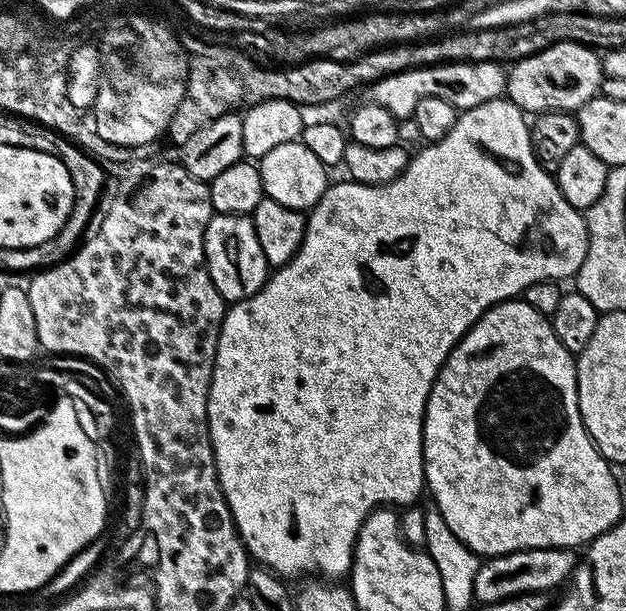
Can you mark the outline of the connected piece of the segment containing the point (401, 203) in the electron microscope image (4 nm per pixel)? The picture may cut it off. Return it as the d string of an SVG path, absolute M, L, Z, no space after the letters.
M507 97L495 98L486 104L478 104L478 108L470 108L463 111L457 117L454 128L442 136L442 140L421 145L417 154L413 153L408 159L408 166L398 175L393 182L385 186L367 186L361 182L343 180L337 184L329 185L322 197L312 207L306 218L304 239L300 245L300 251L292 257L284 266L273 269L264 287L254 296L244 298L241 302L229 305L224 315L224 323L220 329L220 339L216 349L216 363L212 373L212 383L208 389L208 431L212 441L212 455L216 461L216 471L222 492L226 496L226 504L232 513L232 519L236 525L236 531L244 542L244 549L248 551L248 557L253 563L261 567L267 567L277 576L285 579L296 578L299 574L329 574L329 579L336 580L339 574L347 575L352 568L352 557L356 551L356 537L367 520L368 515L381 508L407 508L417 501L416 498L426 490L424 481L424 413L430 396L430 388L442 368L442 364L448 359L448 353L455 348L461 338L467 334L468 329L484 315L484 311L496 306L500 302L507 302L523 295L525 288L535 282L551 282L553 280L571 279L582 268L582 260L586 260L588 251L588 229L584 223L584 214L576 210L565 200L562 192L556 186L556 179L549 171L540 167L540 161L534 156L532 147L532 131L529 119L525 111L515 106Z

